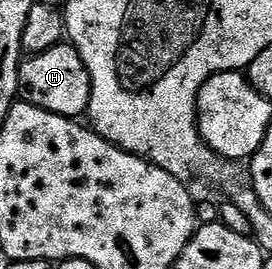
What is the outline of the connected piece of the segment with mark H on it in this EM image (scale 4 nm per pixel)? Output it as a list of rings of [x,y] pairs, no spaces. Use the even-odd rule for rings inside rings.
[[[64,42],[53,46],[53,50],[27,56],[19,66],[19,96],[26,103],[58,116],[82,117],[91,101],[91,79],[74,44]]]

